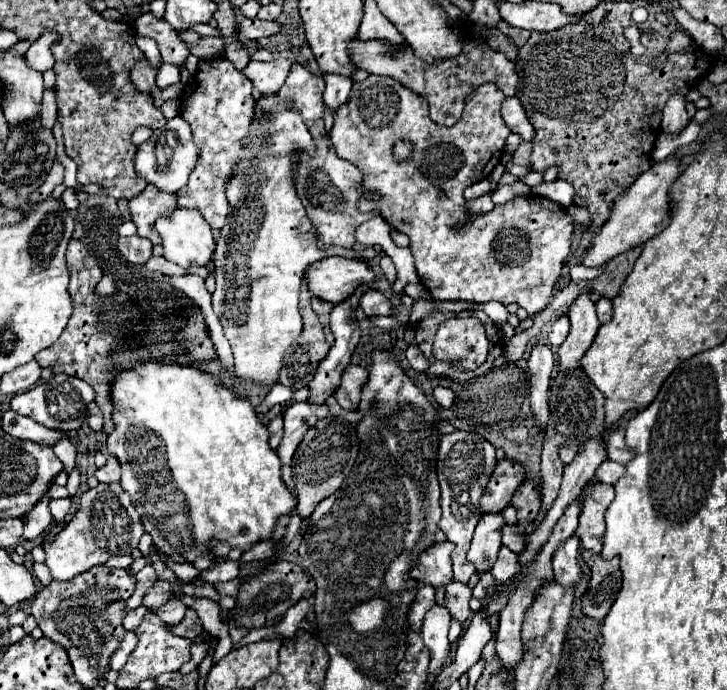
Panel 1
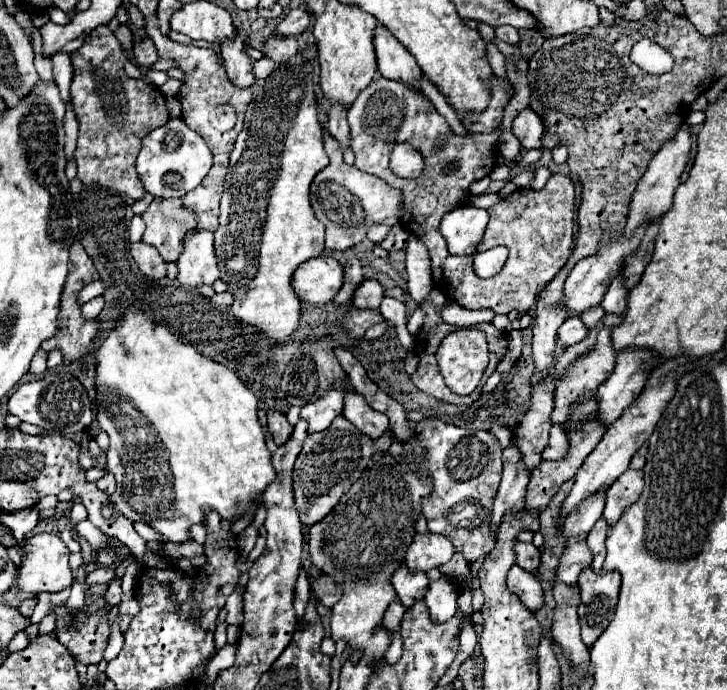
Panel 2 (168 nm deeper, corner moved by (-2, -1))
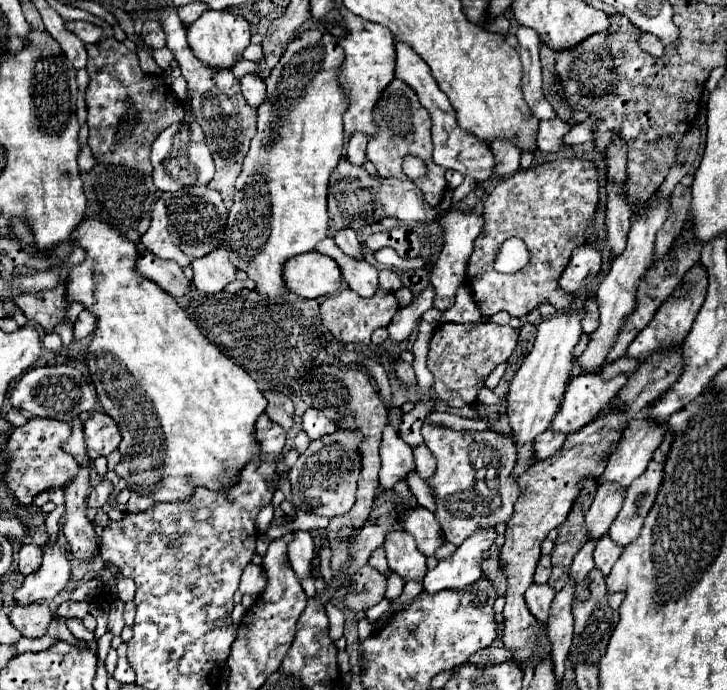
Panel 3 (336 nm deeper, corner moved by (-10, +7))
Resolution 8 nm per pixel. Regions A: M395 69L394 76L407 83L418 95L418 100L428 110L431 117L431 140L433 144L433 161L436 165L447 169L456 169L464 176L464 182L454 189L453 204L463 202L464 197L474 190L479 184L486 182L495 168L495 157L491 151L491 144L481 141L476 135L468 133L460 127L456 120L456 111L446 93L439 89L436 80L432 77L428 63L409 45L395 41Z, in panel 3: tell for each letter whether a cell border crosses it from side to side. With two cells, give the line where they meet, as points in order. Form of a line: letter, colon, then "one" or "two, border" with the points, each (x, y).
A: one

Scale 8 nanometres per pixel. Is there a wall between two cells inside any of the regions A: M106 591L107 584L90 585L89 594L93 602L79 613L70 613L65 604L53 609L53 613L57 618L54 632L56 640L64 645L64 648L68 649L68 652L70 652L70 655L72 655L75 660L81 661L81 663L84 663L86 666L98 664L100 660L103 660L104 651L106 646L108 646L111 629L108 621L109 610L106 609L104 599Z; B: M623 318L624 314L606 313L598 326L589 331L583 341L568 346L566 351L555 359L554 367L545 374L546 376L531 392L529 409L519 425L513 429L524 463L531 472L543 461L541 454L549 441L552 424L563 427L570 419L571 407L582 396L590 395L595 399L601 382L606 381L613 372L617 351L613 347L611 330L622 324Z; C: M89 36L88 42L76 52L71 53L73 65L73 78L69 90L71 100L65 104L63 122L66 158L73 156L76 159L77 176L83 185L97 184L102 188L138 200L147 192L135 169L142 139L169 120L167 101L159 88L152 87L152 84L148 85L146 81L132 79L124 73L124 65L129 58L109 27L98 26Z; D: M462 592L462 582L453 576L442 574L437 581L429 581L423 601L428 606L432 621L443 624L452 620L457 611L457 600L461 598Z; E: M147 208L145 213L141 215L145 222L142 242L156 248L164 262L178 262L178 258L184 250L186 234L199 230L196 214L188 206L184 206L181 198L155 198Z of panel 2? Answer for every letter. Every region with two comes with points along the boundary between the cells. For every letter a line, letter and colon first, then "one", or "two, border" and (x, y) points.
A: one
B: two, border (610, 330), (601, 328), (594, 344), (568, 367), (558, 381), (550, 414), (552, 423)
C: two, border (71, 100), (78, 124), (78, 134), (73, 155)
D: one
E: one

